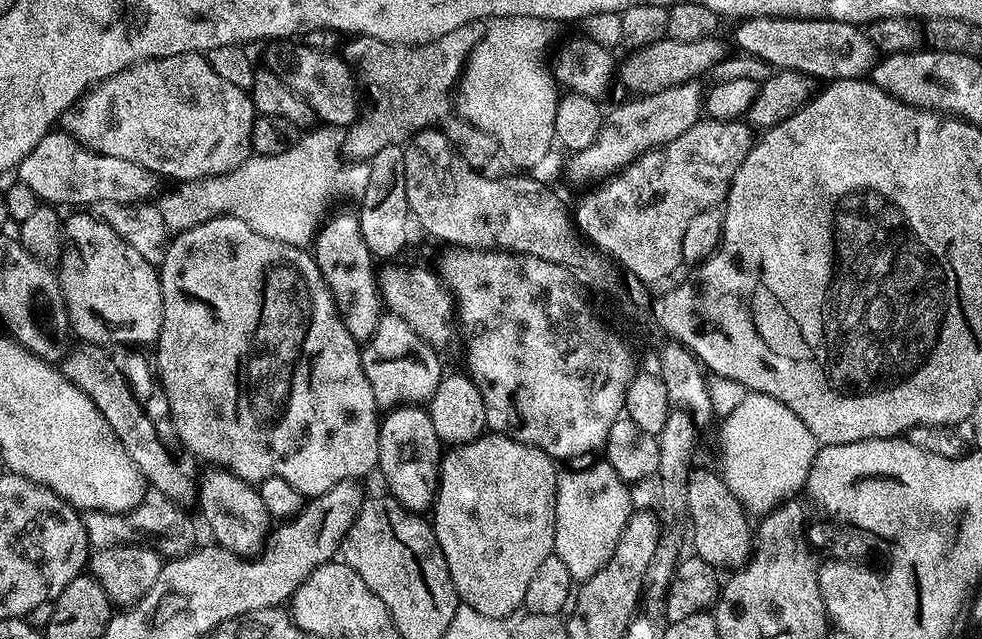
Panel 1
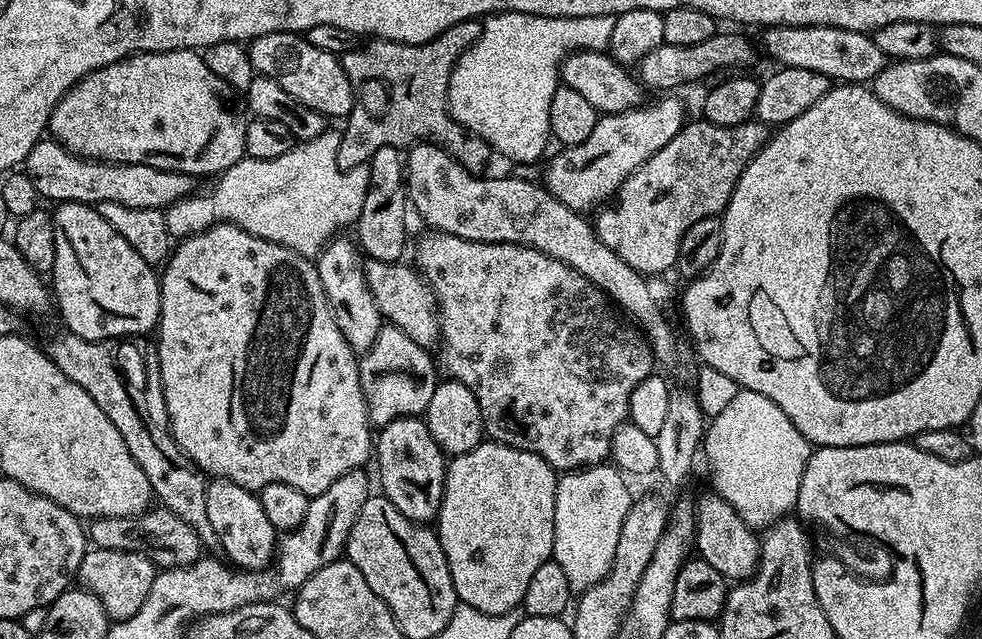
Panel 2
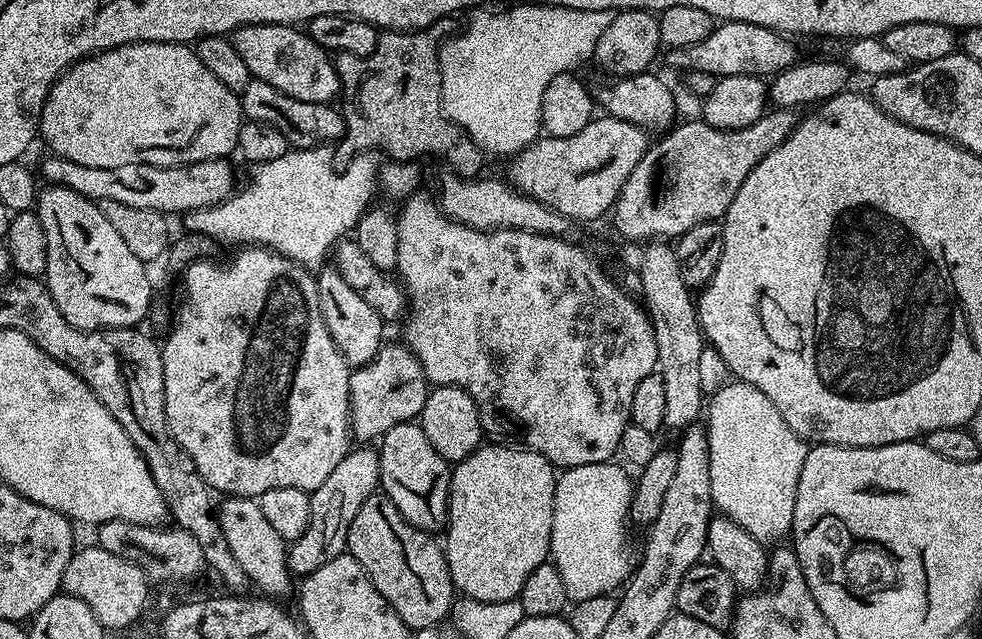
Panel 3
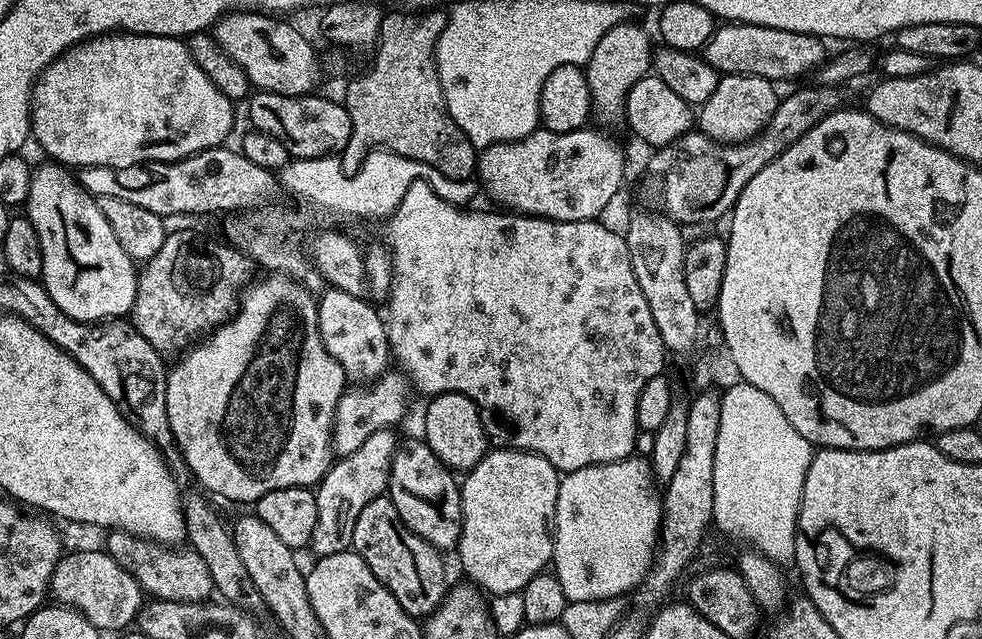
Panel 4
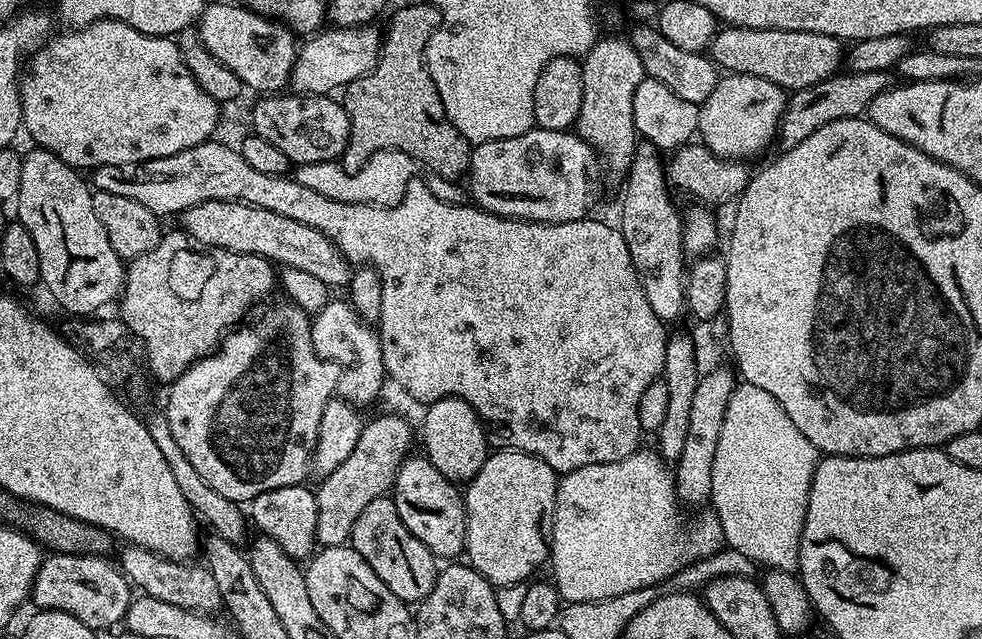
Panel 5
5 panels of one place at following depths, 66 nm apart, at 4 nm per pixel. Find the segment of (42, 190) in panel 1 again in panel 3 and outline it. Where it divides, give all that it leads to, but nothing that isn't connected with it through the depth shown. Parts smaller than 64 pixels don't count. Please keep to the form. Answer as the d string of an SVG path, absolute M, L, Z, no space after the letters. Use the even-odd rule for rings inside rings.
M48 154L45 157L44 176L49 185L60 184L82 194L87 200L126 202L126 206L138 206L165 214L187 214L196 212L199 208L221 204L237 187L236 172L224 158L184 164L180 168L163 168L149 164L99 168L78 166L78 162L70 162L61 156Z

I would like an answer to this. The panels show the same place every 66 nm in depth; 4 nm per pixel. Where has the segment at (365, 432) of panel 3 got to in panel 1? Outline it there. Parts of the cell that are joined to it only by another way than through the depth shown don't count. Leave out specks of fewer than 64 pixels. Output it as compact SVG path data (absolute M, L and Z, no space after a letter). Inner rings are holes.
M393 314L381 315L378 330L363 345L360 357L362 370L374 390L374 398L381 409L390 410L401 402L420 406L431 400L438 382L446 375L440 365L441 353L431 348L410 326L410 322Z

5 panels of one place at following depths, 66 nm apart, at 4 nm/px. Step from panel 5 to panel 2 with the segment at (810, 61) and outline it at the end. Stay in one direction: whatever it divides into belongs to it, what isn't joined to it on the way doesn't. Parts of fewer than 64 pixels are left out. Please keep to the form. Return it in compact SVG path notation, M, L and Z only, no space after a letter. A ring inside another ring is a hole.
M717 31L716 35L698 42L698 46L674 46L659 44L650 54L646 54L638 65L638 79L645 89L664 88L660 90L680 90L683 84L692 84L719 68L736 68L739 64L748 64L752 60L752 44L736 32Z

